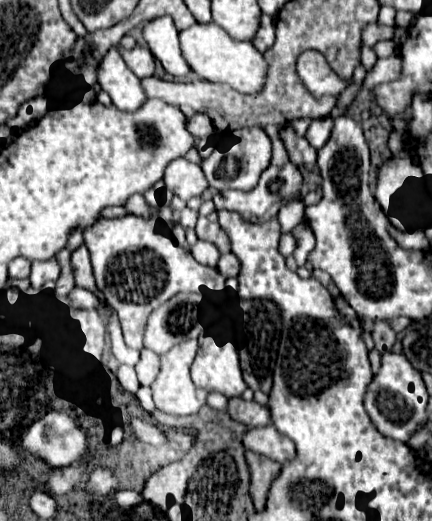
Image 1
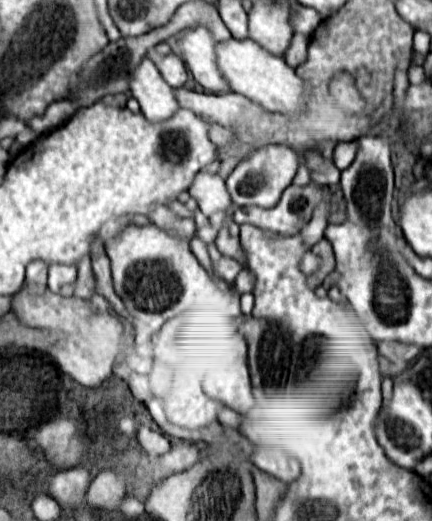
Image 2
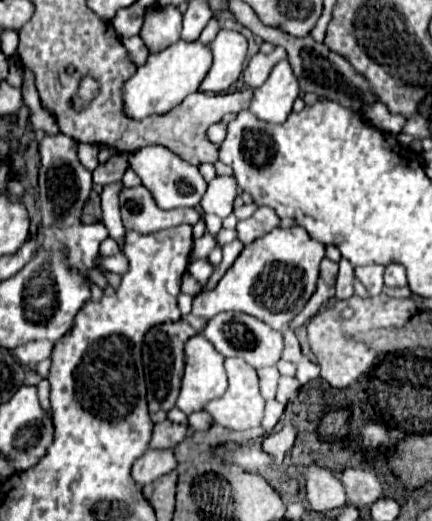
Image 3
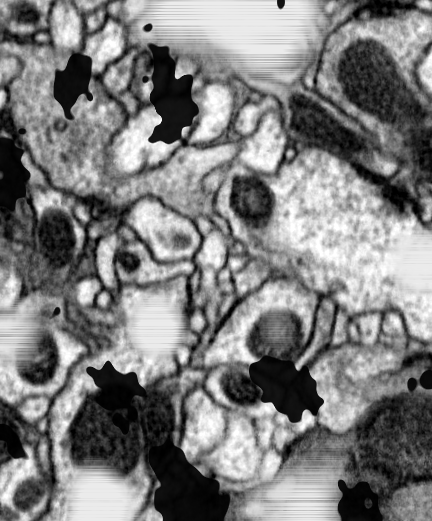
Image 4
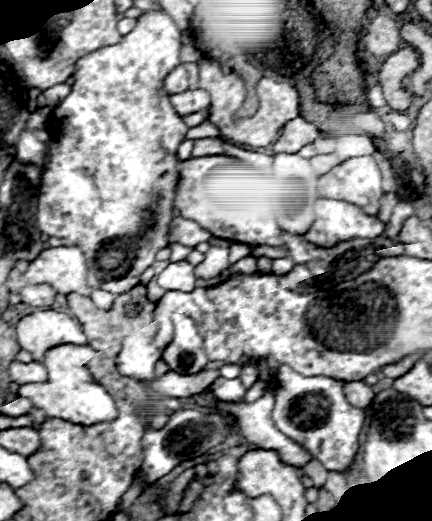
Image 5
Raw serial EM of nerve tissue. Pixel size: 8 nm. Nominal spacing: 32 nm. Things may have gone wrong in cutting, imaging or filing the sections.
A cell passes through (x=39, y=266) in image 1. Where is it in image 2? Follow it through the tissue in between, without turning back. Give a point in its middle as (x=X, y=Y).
(x=58, y=275)

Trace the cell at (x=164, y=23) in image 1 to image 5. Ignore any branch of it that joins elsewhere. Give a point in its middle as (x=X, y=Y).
(x=38, y=332)

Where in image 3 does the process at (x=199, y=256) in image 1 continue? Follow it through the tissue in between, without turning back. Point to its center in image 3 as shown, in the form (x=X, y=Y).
(x=200, y=269)

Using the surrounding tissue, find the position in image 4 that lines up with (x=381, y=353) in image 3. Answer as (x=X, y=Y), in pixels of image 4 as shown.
(x=380, y=399)

